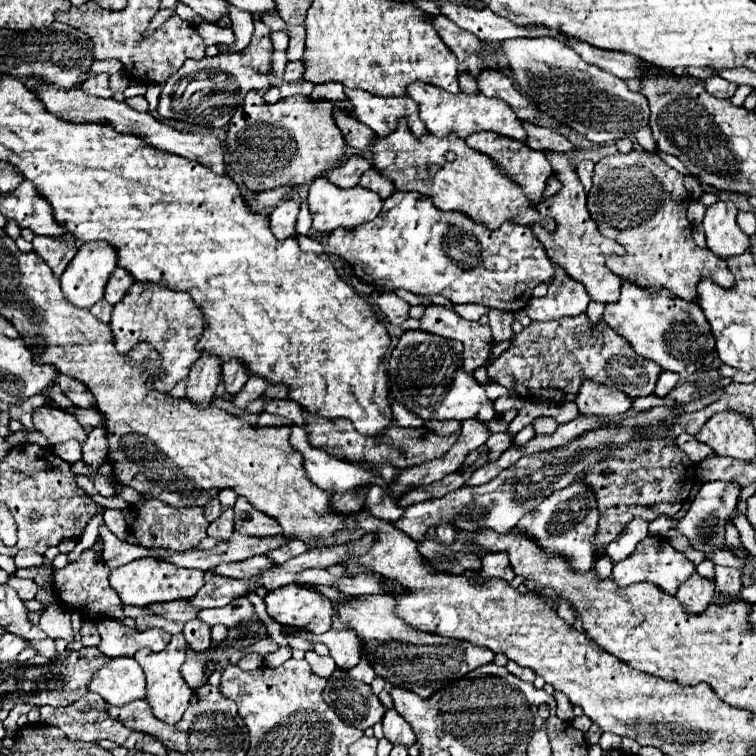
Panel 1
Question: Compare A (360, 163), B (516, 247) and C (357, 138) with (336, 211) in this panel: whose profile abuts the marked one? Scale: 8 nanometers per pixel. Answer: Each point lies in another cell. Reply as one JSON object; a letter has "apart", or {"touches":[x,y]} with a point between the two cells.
{"A":{"touches":[338,185]},"B":{"touches":[360,224]},"C":"apart"}

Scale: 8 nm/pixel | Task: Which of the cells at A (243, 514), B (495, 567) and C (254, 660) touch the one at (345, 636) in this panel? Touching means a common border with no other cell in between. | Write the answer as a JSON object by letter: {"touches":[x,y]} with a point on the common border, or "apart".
{"A":"apart","B":"apart","C":"apart"}

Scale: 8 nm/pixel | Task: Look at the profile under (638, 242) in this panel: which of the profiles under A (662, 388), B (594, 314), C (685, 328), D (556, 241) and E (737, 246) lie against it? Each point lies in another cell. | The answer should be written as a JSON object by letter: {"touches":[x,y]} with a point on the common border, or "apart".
{"A":"apart","B":"apart","C":{"touches":[659,288]},"D":{"touches":[607,238]},"E":{"touches":[715,253]}}

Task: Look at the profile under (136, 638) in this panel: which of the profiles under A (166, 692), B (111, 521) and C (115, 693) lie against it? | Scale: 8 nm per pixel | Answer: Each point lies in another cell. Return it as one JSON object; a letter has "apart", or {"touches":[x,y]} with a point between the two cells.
{"A":{"touches":[149,647]},"B":"apart","C":{"touches":[121,656]}}

